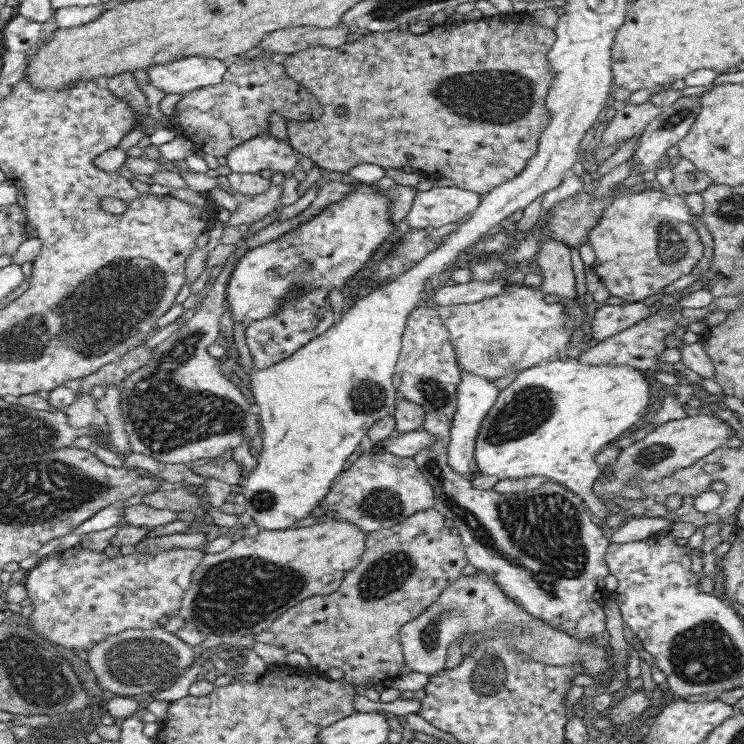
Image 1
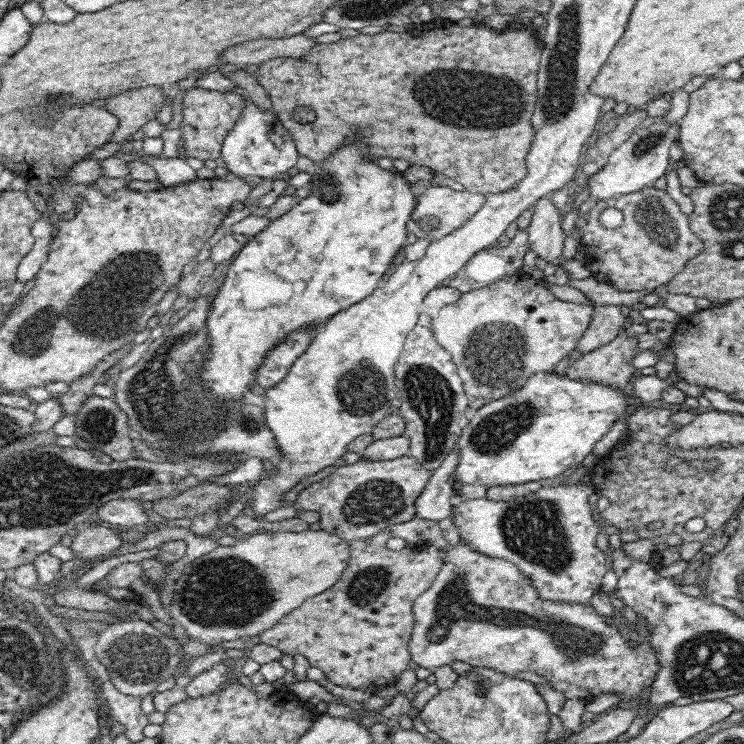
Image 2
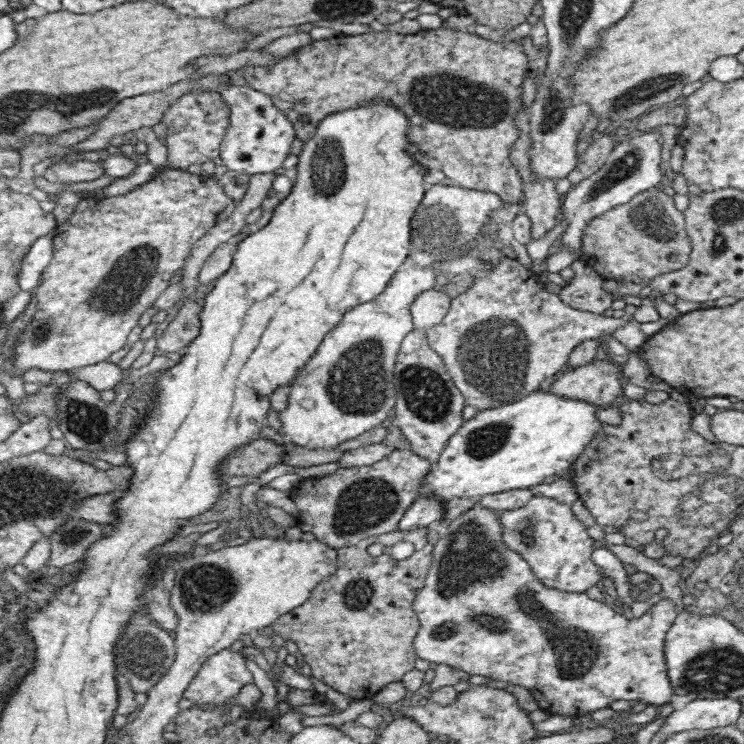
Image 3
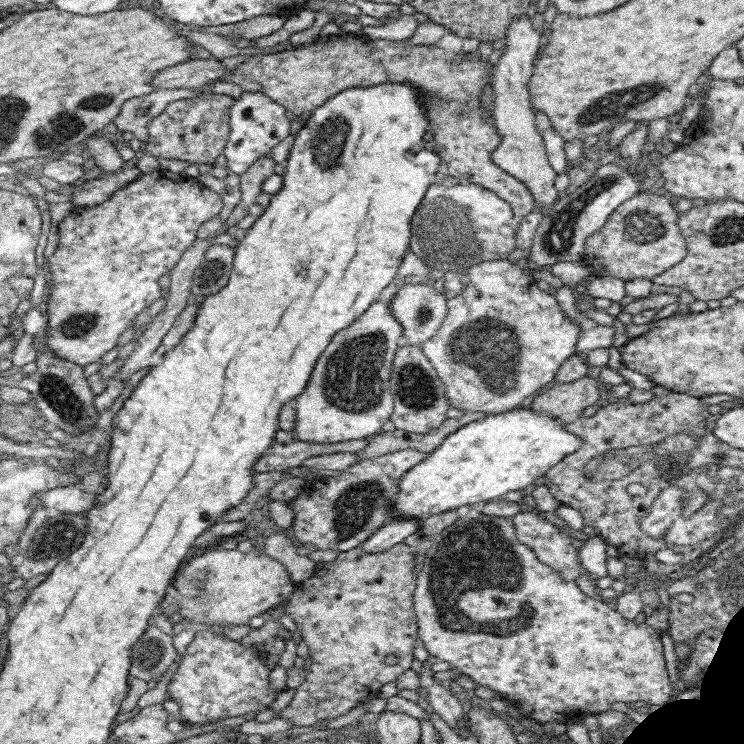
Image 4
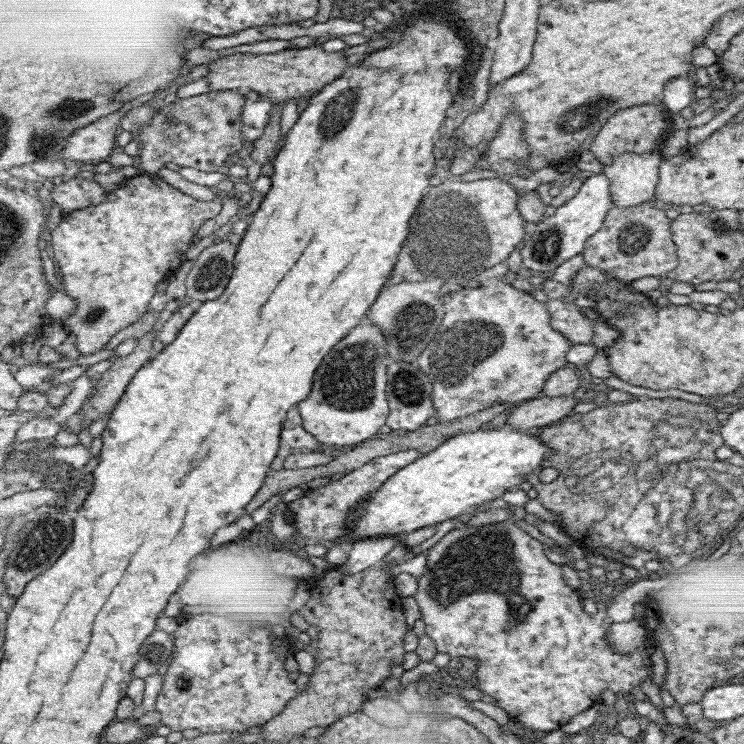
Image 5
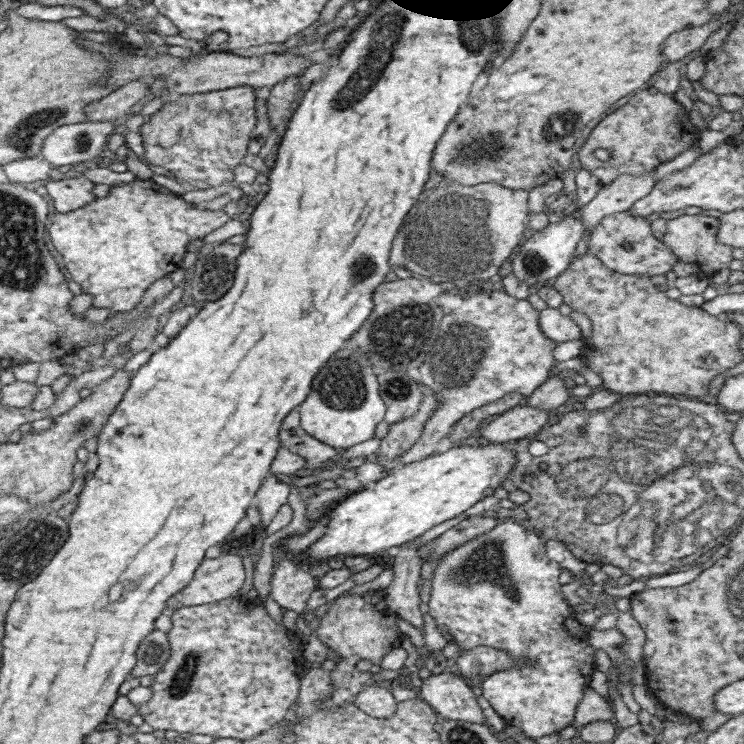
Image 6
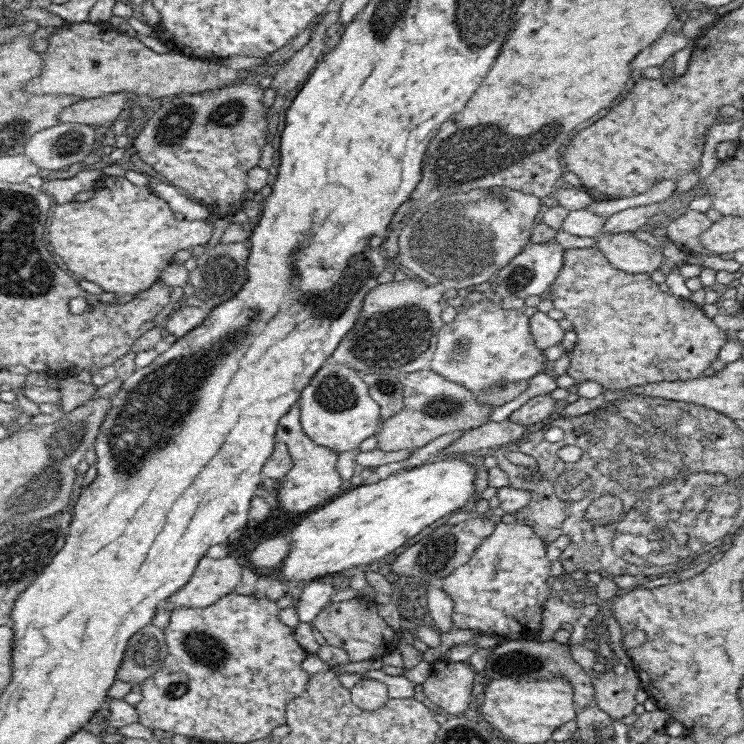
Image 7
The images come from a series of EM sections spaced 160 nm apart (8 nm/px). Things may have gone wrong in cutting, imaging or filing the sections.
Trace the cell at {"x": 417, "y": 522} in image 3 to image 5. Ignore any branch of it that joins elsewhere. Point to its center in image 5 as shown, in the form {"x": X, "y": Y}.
{"x": 365, "y": 553}

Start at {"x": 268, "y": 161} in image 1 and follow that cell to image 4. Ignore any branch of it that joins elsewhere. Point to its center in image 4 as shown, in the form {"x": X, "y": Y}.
{"x": 258, "y": 125}

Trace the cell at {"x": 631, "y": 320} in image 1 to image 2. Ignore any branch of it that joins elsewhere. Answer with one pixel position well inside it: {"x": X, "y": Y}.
{"x": 606, "y": 323}

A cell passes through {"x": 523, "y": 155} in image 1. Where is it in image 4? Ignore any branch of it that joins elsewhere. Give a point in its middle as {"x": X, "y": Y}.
{"x": 303, "y": 79}

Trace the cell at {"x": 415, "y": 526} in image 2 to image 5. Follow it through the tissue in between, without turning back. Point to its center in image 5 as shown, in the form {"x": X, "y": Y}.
{"x": 359, "y": 618}

